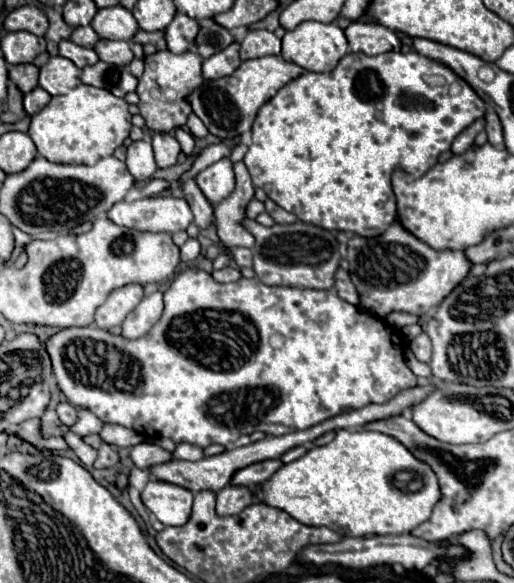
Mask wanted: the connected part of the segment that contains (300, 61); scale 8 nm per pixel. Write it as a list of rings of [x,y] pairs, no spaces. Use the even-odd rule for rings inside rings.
[[[302,22],[296,30],[290,30],[282,38],[282,58],[294,62],[310,72],[332,72],[342,56],[348,54],[348,40],[336,24],[322,22]]]

